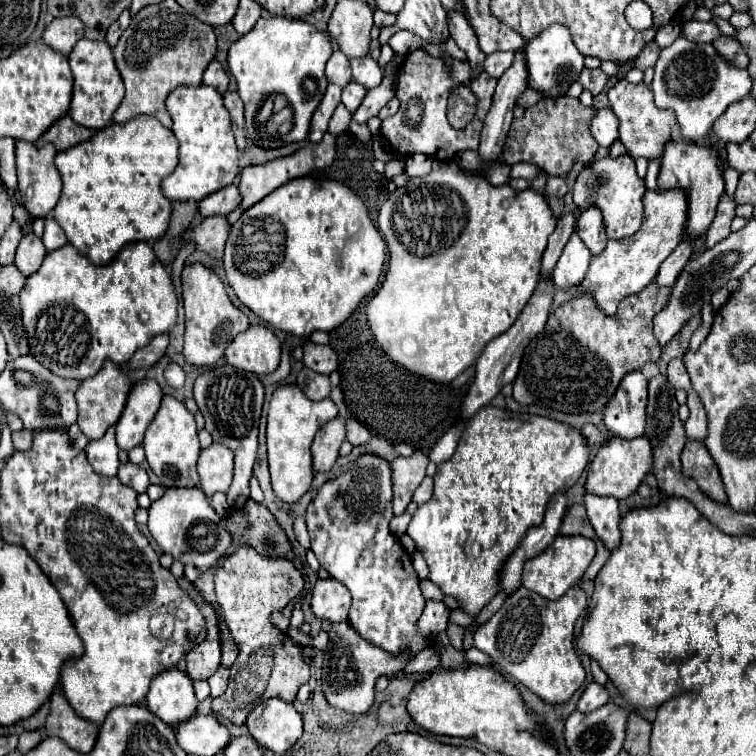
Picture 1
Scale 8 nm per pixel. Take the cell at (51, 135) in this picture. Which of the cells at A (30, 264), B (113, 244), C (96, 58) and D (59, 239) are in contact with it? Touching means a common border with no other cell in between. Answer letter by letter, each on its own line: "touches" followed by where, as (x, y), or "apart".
A: apart
B: touches (78, 143)
C: touches (80, 123)
D: apart

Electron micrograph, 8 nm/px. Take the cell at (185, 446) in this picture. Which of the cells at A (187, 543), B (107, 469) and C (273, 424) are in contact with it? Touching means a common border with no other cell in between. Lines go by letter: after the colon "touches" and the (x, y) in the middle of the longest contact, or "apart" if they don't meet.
A: touches (182, 486)
B: apart
C: apart

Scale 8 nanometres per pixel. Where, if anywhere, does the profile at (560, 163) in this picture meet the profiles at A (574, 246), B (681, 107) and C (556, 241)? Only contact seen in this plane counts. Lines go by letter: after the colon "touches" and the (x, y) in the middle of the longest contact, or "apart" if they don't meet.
A: apart
B: apart
C: apart

